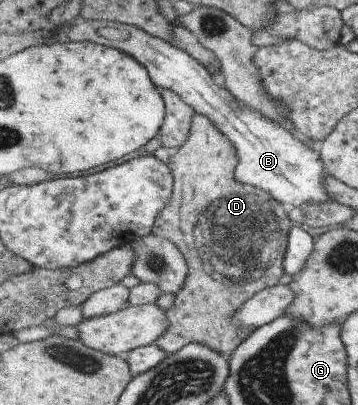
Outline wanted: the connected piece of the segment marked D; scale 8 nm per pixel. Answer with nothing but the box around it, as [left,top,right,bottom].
[153,112,296,359]

